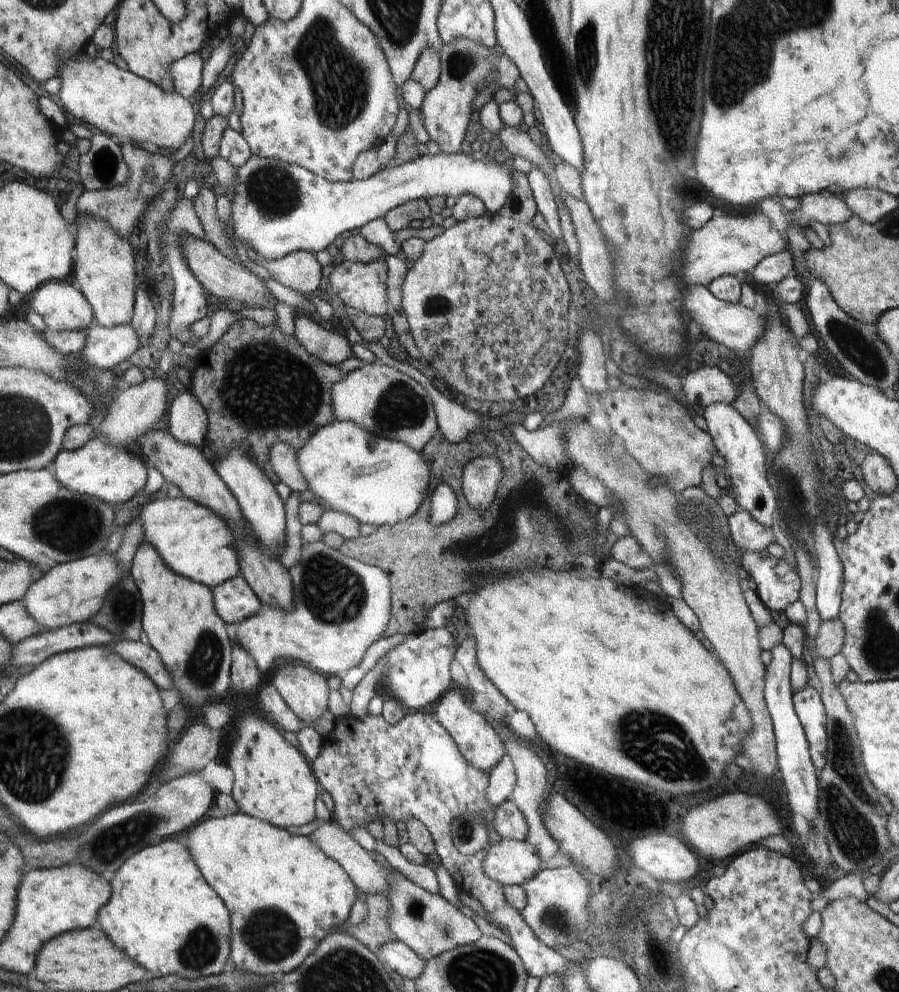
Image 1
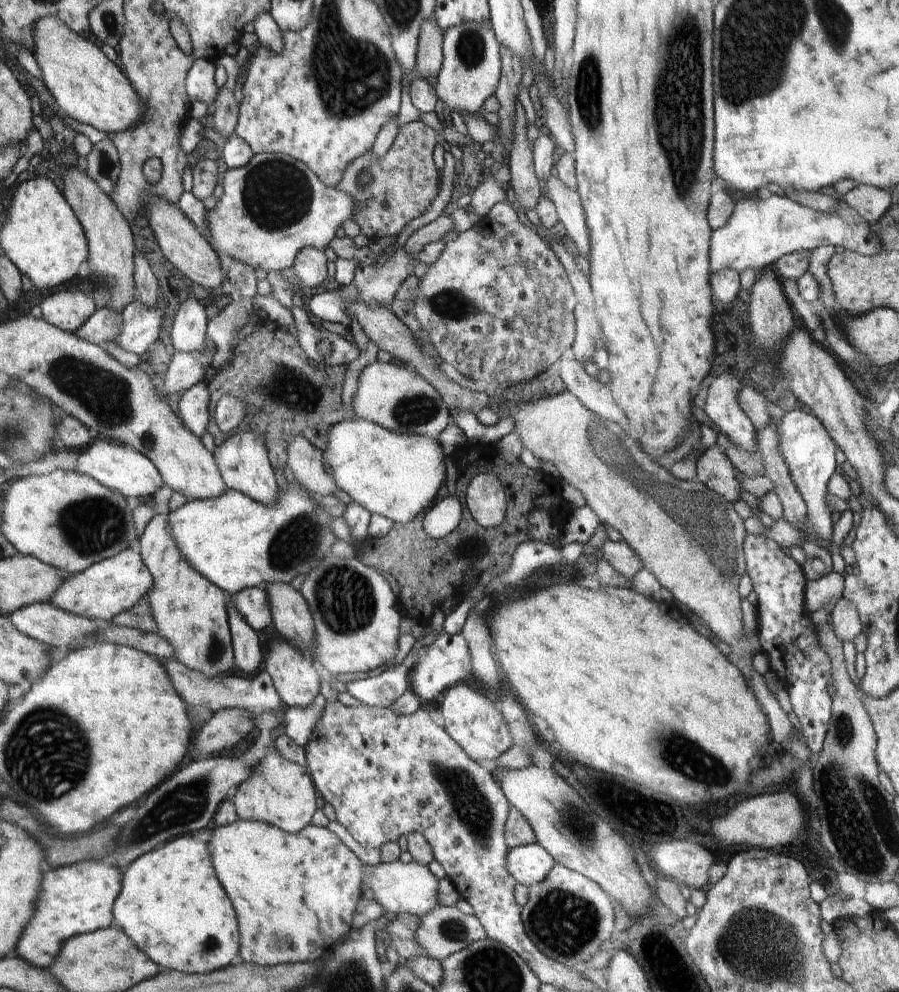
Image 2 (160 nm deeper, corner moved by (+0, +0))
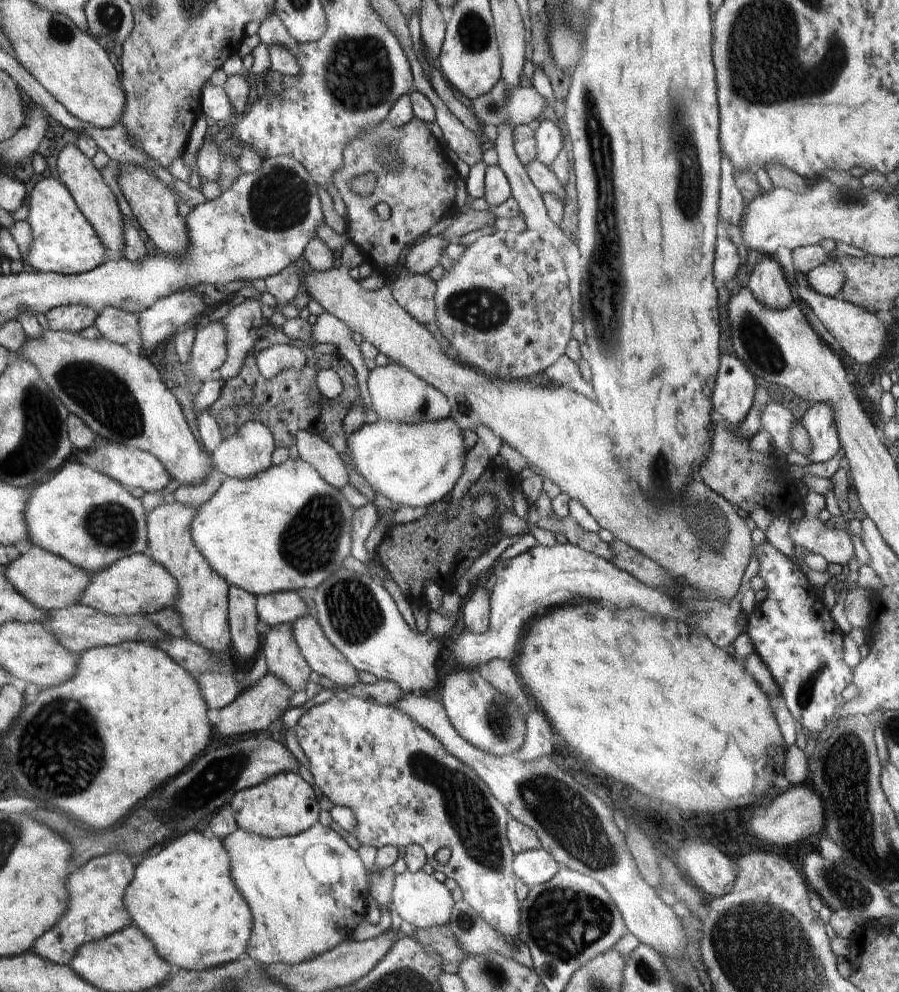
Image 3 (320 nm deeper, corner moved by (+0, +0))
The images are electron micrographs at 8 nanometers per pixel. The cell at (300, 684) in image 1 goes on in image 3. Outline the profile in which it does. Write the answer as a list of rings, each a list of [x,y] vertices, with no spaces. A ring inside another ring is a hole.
[[[291,624],[274,625],[262,645],[267,669],[294,692],[305,690],[312,669],[295,641]]]

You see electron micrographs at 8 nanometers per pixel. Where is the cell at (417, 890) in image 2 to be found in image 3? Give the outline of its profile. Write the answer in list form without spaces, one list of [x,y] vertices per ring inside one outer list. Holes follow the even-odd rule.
[[[406,871],[403,875],[395,875],[393,881],[394,888],[391,894],[393,908],[396,909],[404,924],[414,924],[416,929],[447,926],[452,916],[455,900],[444,883],[438,882],[432,875],[423,871],[415,873]]]

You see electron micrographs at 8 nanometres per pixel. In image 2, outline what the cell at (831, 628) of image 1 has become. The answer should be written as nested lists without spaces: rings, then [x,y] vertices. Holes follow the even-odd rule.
[[[844,597],[837,600],[831,612],[830,624],[835,635],[843,643],[853,641],[860,632],[863,632],[863,624],[856,605]]]

